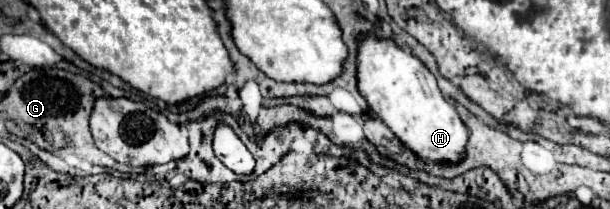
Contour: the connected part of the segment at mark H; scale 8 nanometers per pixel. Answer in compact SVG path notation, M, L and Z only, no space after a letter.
M373 35L361 37L357 55L359 91L371 111L397 135L403 147L411 149L421 161L455 165L463 161L469 129L457 109L441 95L435 77L413 53L405 53L393 39Z

